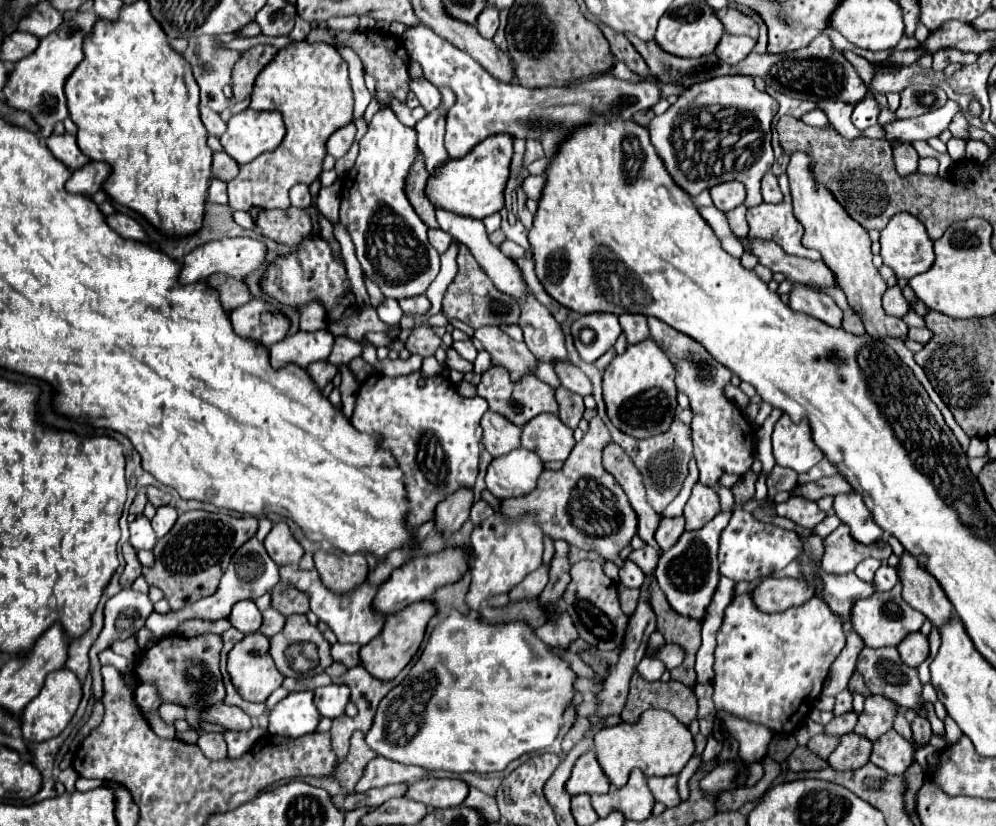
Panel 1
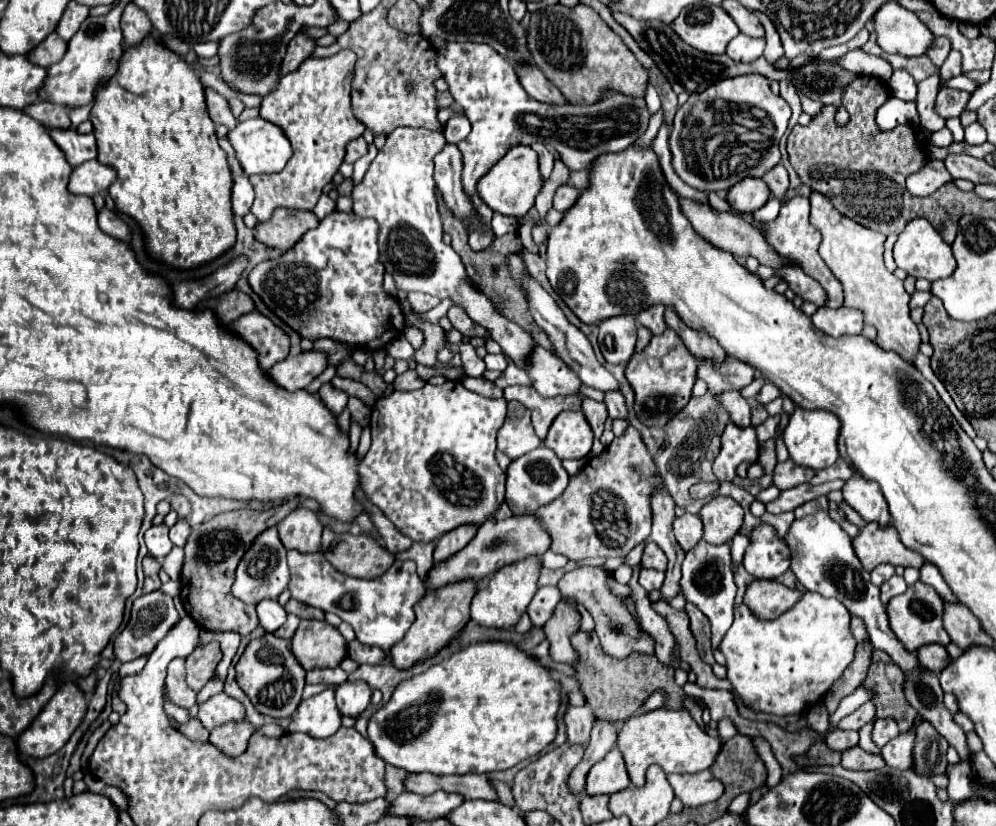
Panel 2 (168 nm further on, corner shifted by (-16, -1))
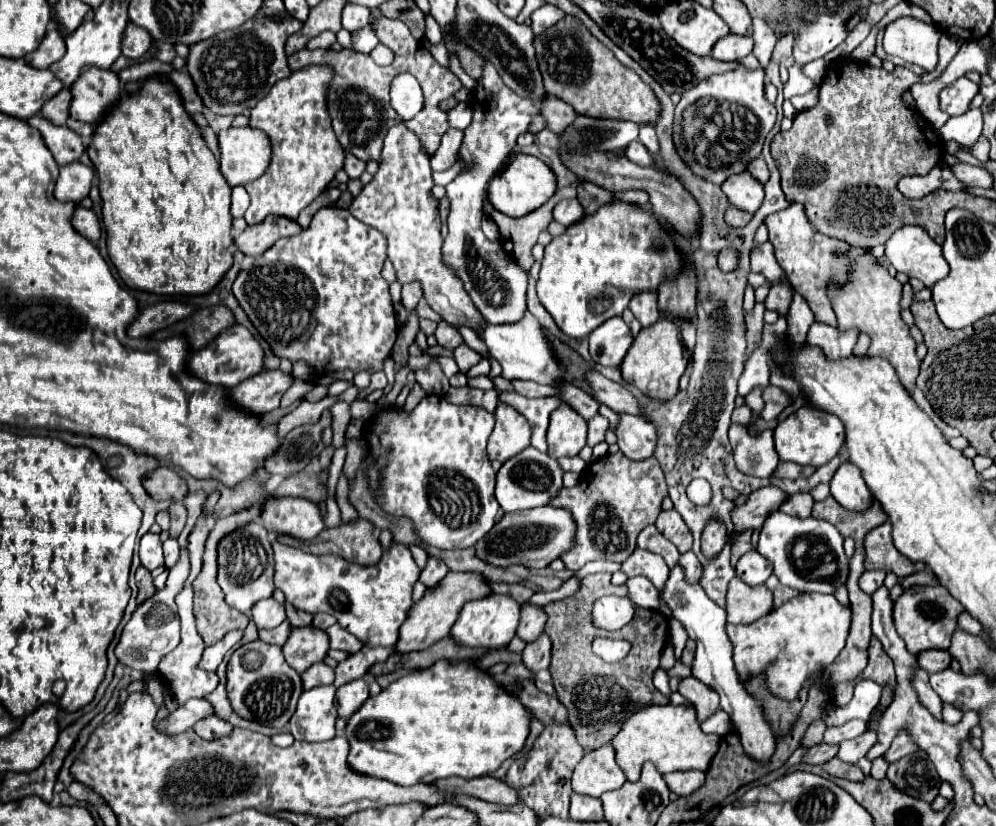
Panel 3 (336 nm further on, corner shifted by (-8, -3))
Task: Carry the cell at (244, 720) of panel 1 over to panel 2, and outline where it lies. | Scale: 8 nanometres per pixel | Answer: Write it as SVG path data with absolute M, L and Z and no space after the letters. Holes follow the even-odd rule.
M220 692L220 694L214 694L212 698L208 698L204 704L200 704L198 720L202 722L202 726L206 730L212 730L214 726L220 726L224 722L244 720L244 706L240 706L240 702L236 702L234 698L228 698L224 692Z

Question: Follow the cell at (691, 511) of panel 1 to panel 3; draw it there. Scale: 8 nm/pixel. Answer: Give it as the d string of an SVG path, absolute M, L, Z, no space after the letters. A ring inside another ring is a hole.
M710 520L702 532L702 552L710 558L716 556L724 548L726 540L728 540L726 524L720 520Z

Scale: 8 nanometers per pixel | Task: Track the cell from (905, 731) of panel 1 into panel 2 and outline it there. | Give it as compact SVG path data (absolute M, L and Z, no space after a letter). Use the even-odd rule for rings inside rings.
M874 650L864 684L876 690L876 718L894 718L900 732L906 732L914 724L918 712L904 696L904 674L882 650Z

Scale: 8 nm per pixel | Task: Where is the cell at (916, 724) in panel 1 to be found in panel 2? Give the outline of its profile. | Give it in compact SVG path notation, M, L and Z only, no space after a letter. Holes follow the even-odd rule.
M926 720L916 730L916 742L912 750L912 770L918 776L936 776L946 772L946 750L948 742L932 730L932 724Z

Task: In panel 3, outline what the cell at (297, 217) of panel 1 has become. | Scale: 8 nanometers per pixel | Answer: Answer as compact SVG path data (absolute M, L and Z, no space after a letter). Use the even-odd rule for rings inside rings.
M266 216L262 224L248 226L236 240L234 244L238 250L242 250L248 256L260 256L272 244L284 236L294 236L300 234L302 226L296 220L288 220L286 216Z

